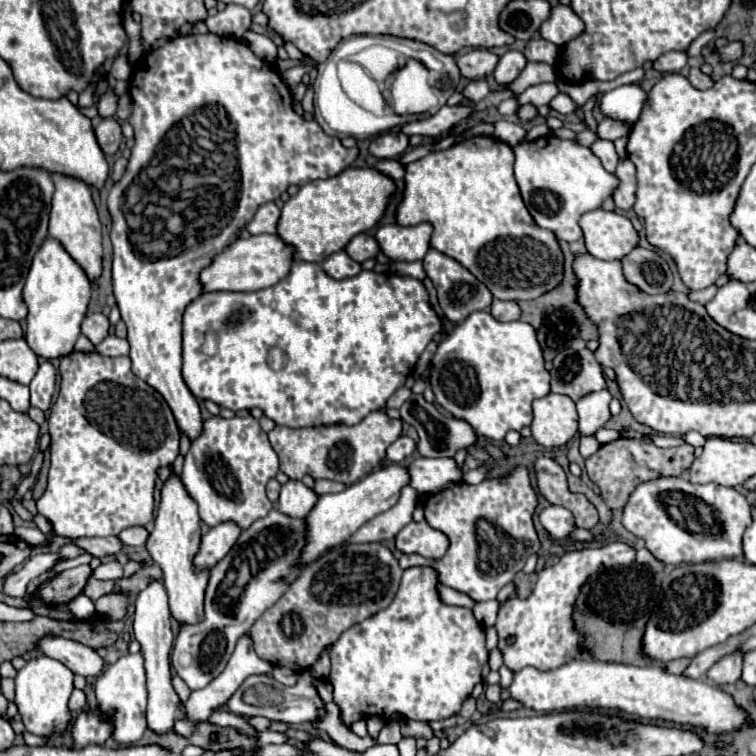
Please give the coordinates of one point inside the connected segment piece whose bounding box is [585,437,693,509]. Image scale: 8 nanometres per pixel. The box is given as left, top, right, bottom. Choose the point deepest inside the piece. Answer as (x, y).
(637, 462)

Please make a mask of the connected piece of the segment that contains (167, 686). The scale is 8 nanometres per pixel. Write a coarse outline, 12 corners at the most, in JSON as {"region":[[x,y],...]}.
{"region":[[163,583],[135,601],[135,639],[147,673],[147,725],[173,729],[171,613]]}

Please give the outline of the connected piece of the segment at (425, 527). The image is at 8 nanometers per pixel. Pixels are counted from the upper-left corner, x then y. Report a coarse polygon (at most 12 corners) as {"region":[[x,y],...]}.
{"region":[[425,519],[405,525],[395,539],[401,553],[441,559],[449,537]]}

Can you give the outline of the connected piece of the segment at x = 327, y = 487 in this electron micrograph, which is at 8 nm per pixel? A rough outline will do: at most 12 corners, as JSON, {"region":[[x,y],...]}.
{"region":[[317,479],[313,489],[319,495],[339,493],[343,483]]}

